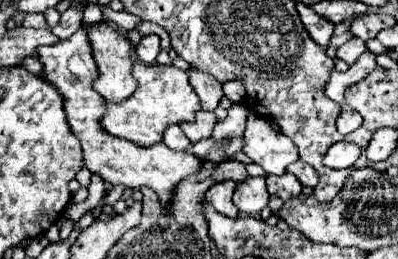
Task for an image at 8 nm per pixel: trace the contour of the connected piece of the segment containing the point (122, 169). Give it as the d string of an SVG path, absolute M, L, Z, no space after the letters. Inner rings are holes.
M79 29L75 35L71 35L65 41L57 41L55 45L49 47L39 47L37 59L43 65L41 77L49 81L63 97L67 123L71 127L71 133L81 141L83 147L83 165L91 173L97 173L109 185L127 185L131 189L147 185L159 195L163 207L169 207L169 199L173 195L175 185L183 177L197 173L201 169L201 161L193 153L171 151L163 143L151 147L139 147L131 141L115 139L99 127L99 115L103 115L105 99L91 87L93 81L97 79L97 67L91 55L87 33Z

